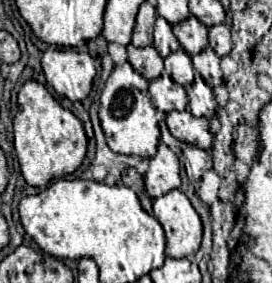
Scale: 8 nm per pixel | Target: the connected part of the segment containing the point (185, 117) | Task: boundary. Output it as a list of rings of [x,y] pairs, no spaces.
[[[188,109],[184,111],[170,111],[166,117],[166,125],[170,133],[192,145],[200,145],[200,149],[208,149],[212,145],[212,133],[206,117],[194,117]]]

